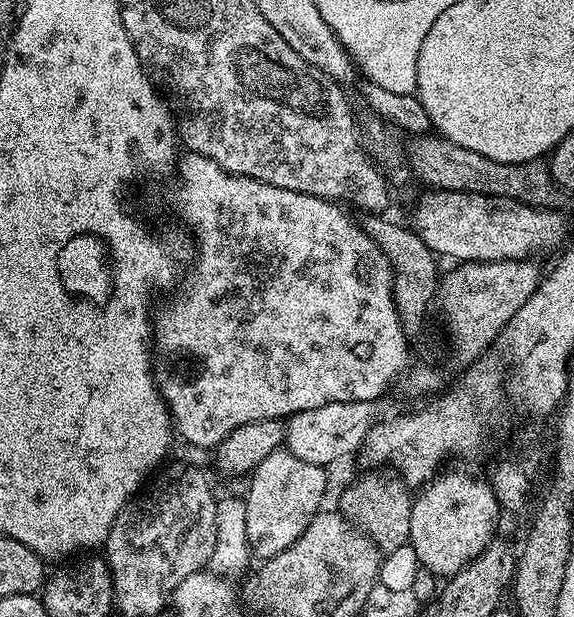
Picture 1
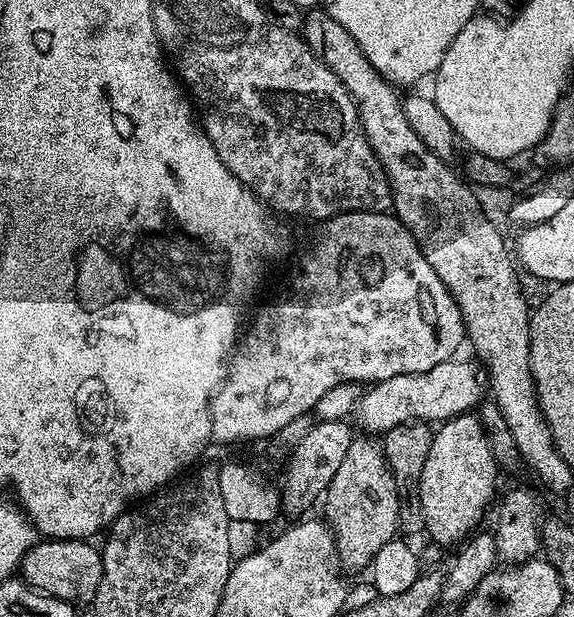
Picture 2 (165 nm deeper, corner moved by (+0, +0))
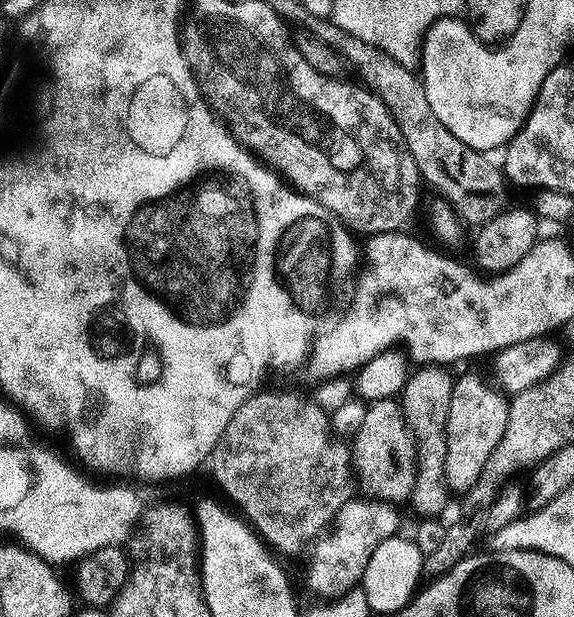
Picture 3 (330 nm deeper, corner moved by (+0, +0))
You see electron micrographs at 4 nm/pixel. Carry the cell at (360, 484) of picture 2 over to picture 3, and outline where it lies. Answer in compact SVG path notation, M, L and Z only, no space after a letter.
M395 399L374 400L367 405L365 421L354 433L350 447L355 473L369 497L394 505L411 497L416 482L416 441L412 439L404 422L404 412Z

